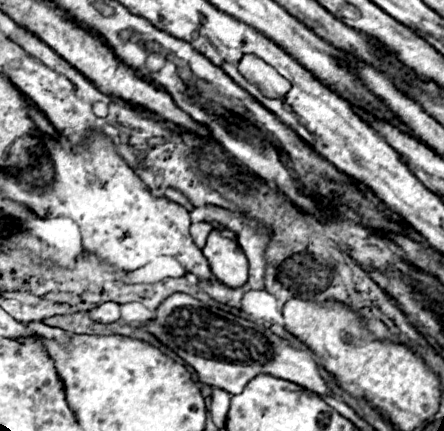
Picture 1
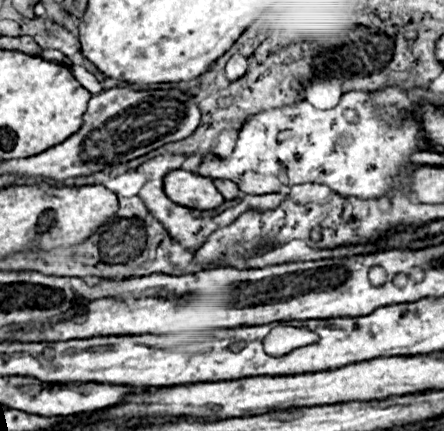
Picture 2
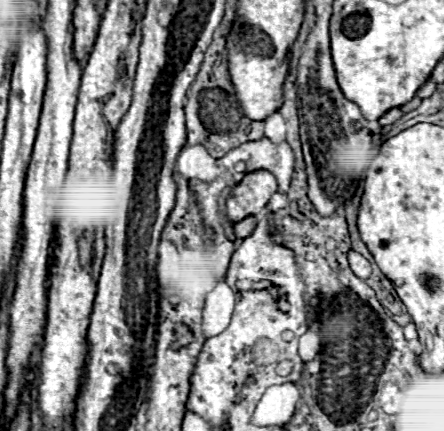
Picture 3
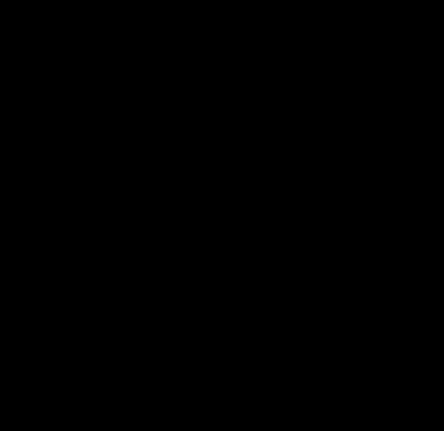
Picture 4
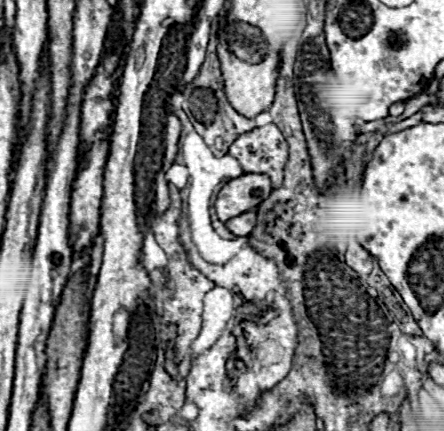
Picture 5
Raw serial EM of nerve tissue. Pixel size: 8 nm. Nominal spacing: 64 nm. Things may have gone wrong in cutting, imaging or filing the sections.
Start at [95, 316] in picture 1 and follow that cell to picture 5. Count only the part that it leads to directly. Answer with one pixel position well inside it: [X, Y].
[358, 258]

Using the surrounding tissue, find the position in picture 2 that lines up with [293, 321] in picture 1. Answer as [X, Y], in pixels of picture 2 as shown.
[98, 190]

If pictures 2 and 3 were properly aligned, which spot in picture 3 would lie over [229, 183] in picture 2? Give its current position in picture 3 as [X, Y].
[251, 231]

